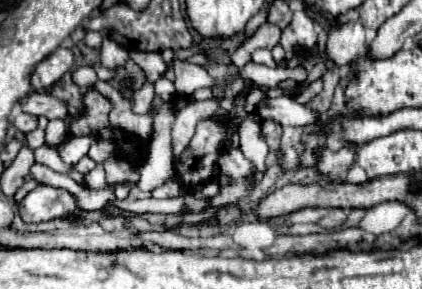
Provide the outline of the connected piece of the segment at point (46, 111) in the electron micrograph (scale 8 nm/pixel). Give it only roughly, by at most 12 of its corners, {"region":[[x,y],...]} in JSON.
{"region":[[31,92],[21,98],[21,110],[47,120],[65,118],[65,102]]}

